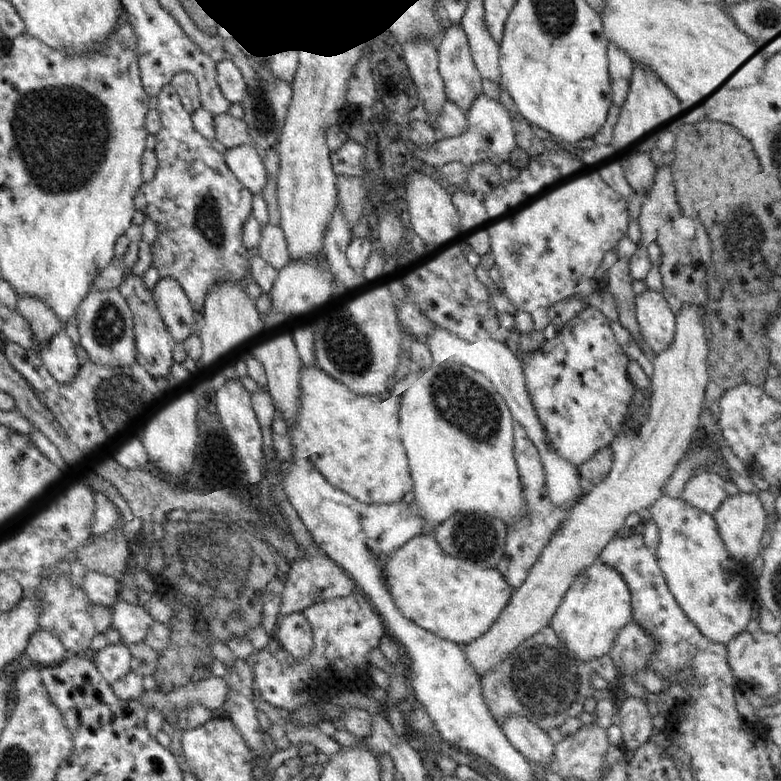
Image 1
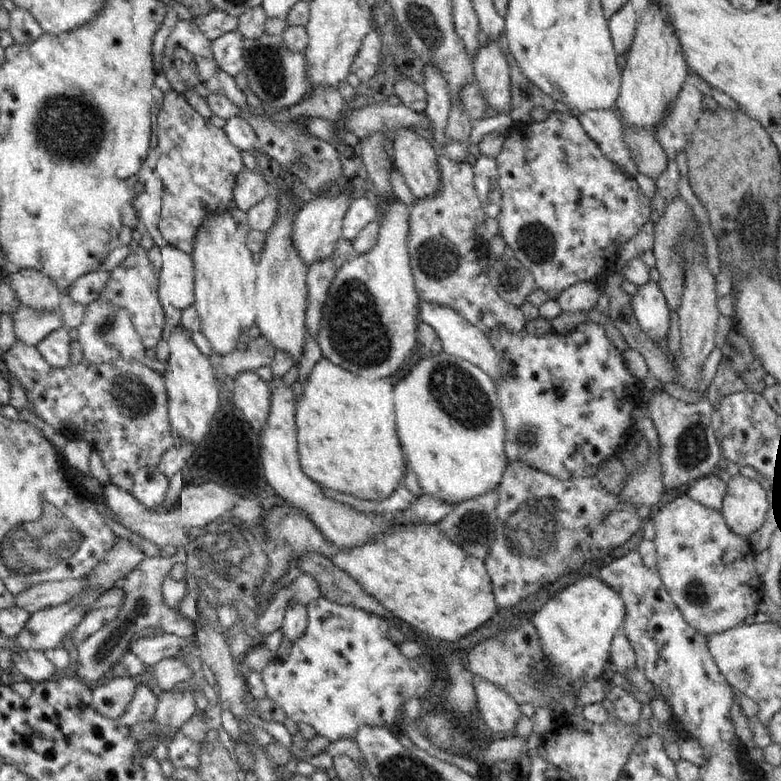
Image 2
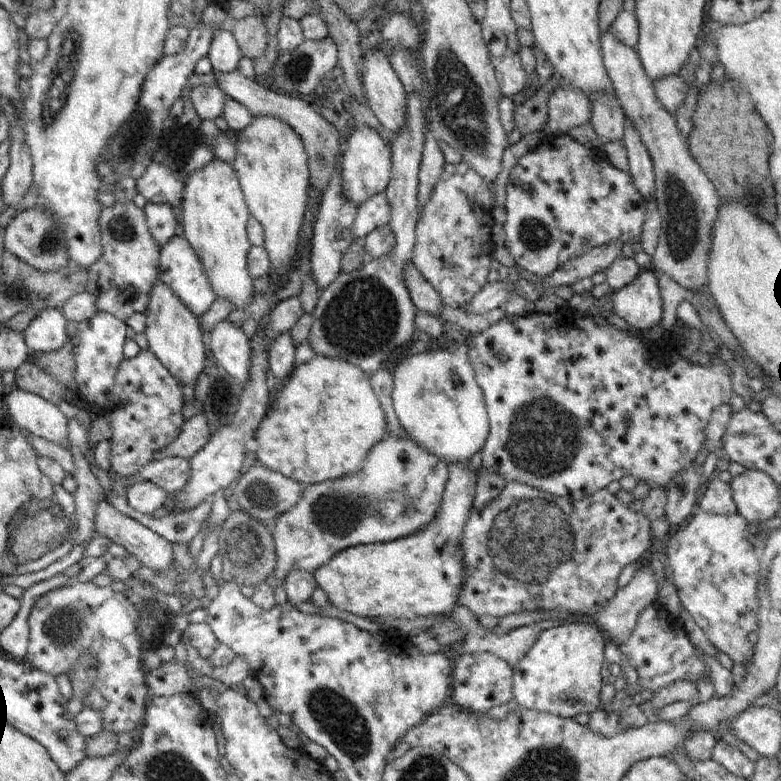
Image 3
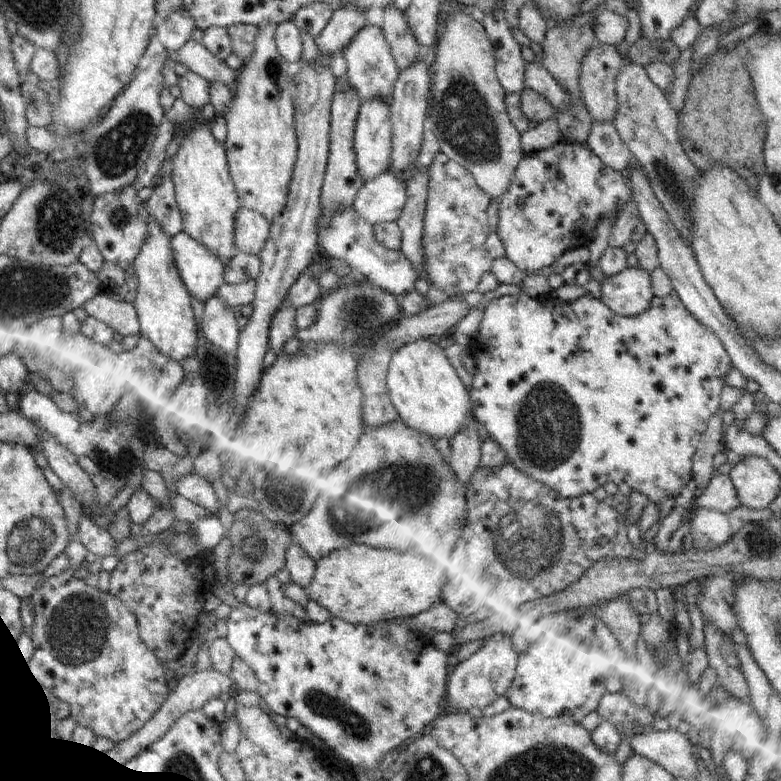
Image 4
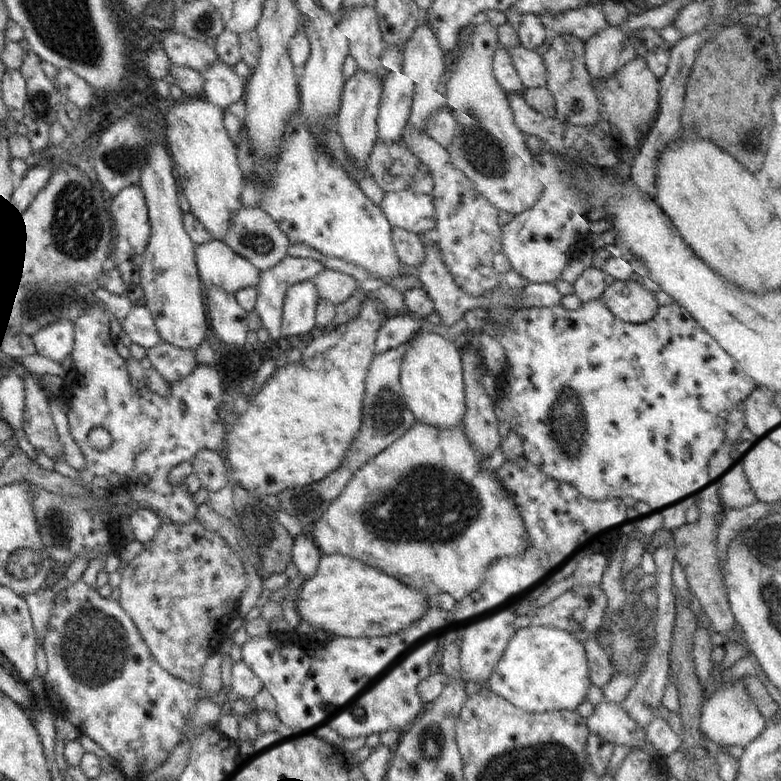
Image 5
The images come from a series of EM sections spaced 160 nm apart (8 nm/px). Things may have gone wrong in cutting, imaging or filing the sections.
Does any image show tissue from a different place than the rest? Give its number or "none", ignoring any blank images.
none

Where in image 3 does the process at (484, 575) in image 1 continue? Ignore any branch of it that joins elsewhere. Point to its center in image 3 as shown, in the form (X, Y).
(418, 577)

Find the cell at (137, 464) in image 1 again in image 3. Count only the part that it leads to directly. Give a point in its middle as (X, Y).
(146, 498)

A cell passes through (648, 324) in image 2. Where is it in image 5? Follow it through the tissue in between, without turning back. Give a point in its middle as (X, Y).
(631, 302)

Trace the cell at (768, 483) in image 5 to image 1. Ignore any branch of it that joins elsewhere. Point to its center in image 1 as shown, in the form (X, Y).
(741, 521)

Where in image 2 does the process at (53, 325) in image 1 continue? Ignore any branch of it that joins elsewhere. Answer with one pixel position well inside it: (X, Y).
(33, 288)

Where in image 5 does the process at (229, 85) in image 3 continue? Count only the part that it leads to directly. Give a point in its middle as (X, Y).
(189, 53)

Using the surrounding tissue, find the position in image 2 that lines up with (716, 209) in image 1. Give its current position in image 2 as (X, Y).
(716, 217)

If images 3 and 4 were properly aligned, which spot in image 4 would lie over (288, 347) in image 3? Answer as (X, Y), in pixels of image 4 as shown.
(284, 345)

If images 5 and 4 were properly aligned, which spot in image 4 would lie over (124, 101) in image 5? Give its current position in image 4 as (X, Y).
(113, 93)

